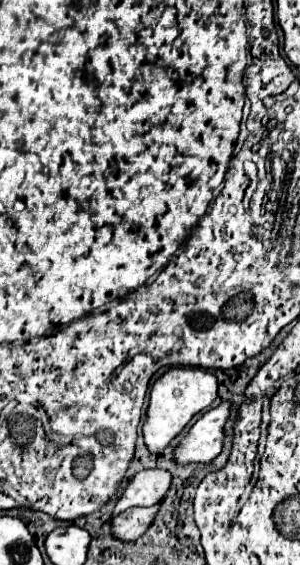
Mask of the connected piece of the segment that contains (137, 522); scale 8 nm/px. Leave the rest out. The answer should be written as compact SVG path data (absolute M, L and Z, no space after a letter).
M155 504L151 508L135 508L125 510L121 516L115 516L111 520L111 532L121 540L137 540L147 532L151 522L155 520L161 504Z

